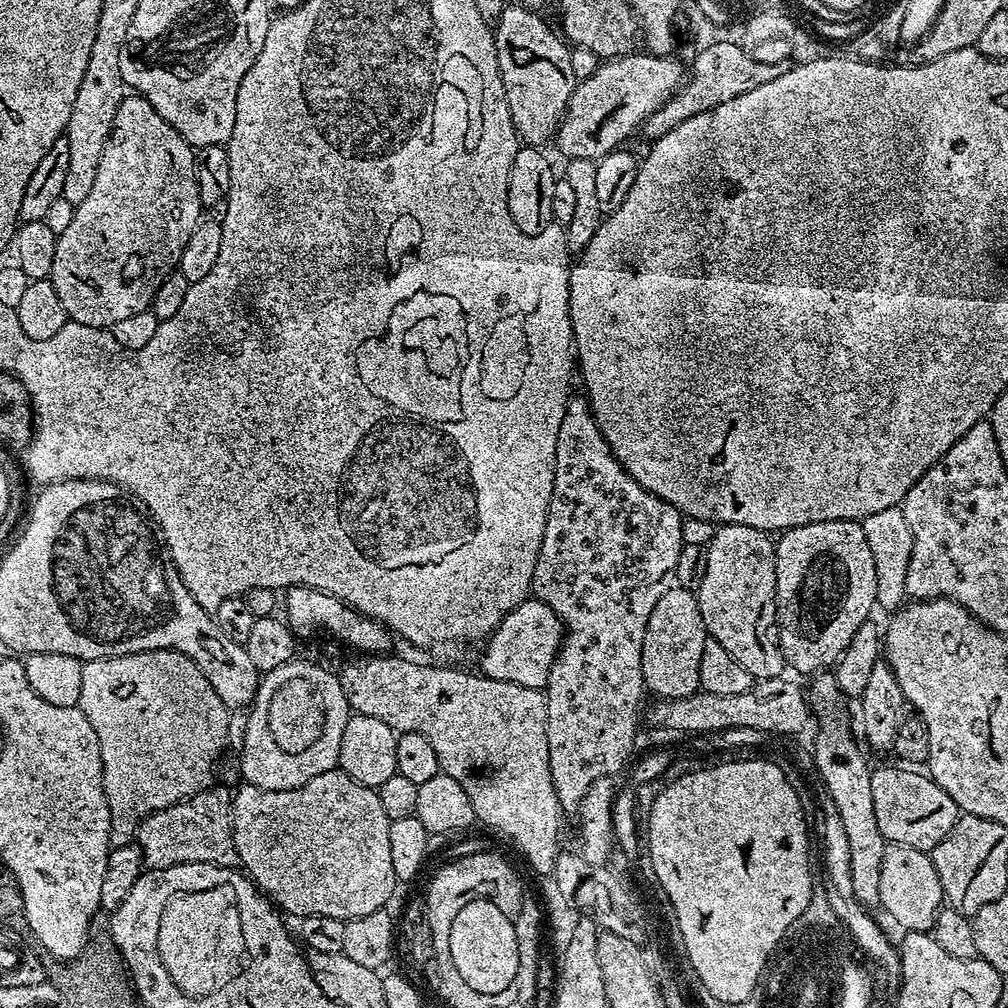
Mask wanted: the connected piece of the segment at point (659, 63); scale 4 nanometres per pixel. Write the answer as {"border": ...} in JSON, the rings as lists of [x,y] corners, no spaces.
{"border":[[[629,54],[626,56],[613,56],[605,59],[588,77],[581,79],[572,92],[572,97],[568,103],[568,109],[565,110],[560,118],[560,123],[556,129],[554,137],[555,143],[560,143],[560,152],[564,156],[569,156],[572,160],[589,160],[595,162],[600,160],[606,154],[610,154],[614,149],[621,147],[624,139],[632,131],[639,129],[644,120],[658,106],[662,106],[670,97],[680,89],[681,84],[686,79],[685,65],[680,65],[676,61],[675,55],[653,56],[643,54],[636,56]]]}

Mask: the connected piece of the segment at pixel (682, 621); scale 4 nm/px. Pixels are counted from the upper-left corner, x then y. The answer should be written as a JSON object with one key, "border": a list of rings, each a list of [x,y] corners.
{"border":[[[670,586],[662,598],[658,598],[650,613],[650,622],[646,622],[646,638],[642,642],[642,678],[645,689],[653,697],[666,700],[693,696],[701,691],[698,666],[702,664],[705,639],[704,623],[695,592]]]}

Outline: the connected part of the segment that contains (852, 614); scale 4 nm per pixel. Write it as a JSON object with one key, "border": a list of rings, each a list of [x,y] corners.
{"border":[[[831,520],[830,522],[810,522],[806,526],[794,526],[783,529],[775,541],[776,546],[776,638],[784,655],[785,665],[796,672],[815,674],[831,669],[836,659],[846,650],[854,630],[862,626],[873,615],[877,607],[875,598],[875,568],[874,557],[870,554],[869,543],[863,533],[863,526],[858,520]]]}

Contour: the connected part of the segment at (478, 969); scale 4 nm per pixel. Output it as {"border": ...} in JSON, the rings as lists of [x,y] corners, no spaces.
{"border":[[[472,904],[472,908],[464,908],[460,920],[456,920],[456,928],[452,928],[452,956],[456,956],[456,964],[460,964],[460,972],[464,972],[464,980],[468,980],[472,988],[480,988],[480,992],[504,988],[504,984],[512,980],[512,972],[516,972],[516,940],[512,940],[508,920],[504,920],[492,904]]]}

